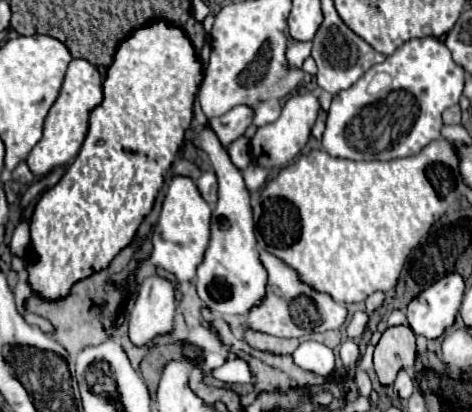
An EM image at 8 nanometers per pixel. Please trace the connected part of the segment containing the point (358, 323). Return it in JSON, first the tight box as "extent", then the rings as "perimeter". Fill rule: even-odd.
{"extent":[346,312,368,338],"perimeter":[[[354,312],[352,320],[348,322],[348,328],[346,328],[346,330],[350,330],[350,338],[362,336],[362,332],[366,328],[366,322],[368,322],[368,314],[366,312]]]}

